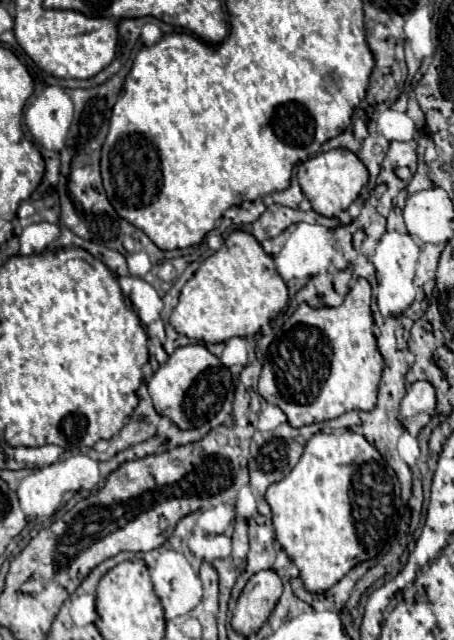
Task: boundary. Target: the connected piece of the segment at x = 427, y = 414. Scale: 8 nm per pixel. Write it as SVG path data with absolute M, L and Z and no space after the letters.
M417 380L401 400L399 420L411 436L417 436L431 420L431 414L435 414L435 388L425 380Z

